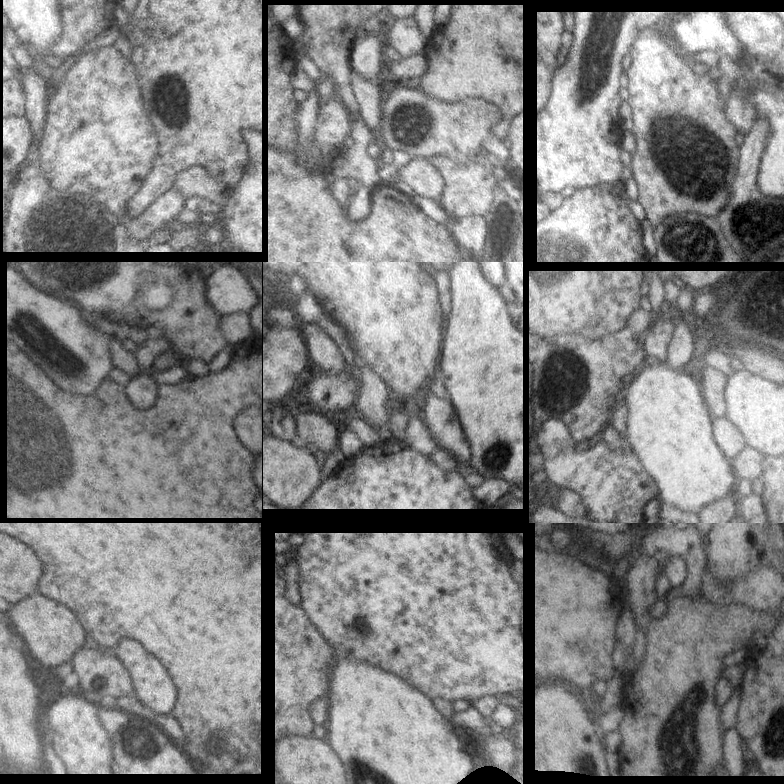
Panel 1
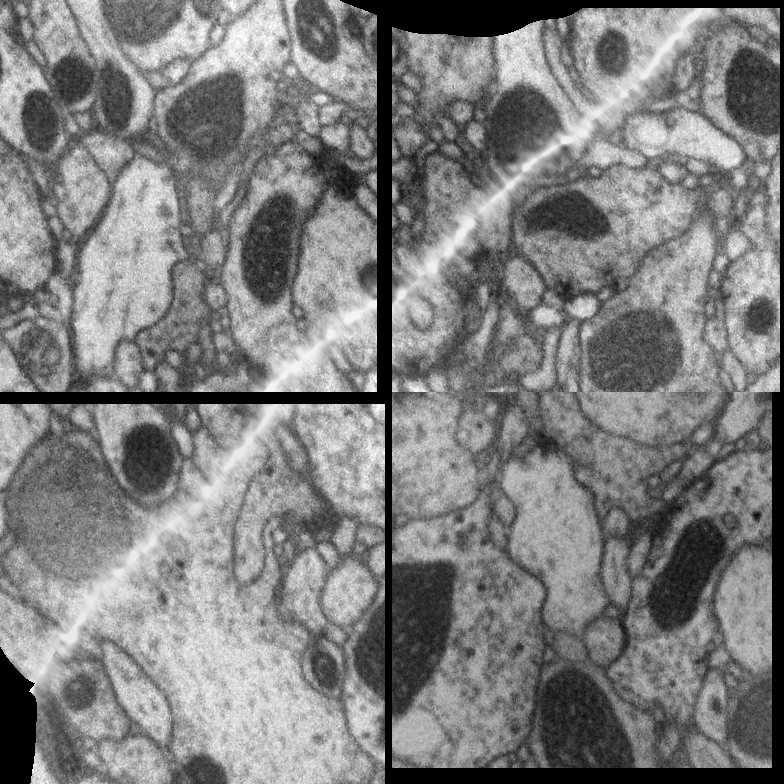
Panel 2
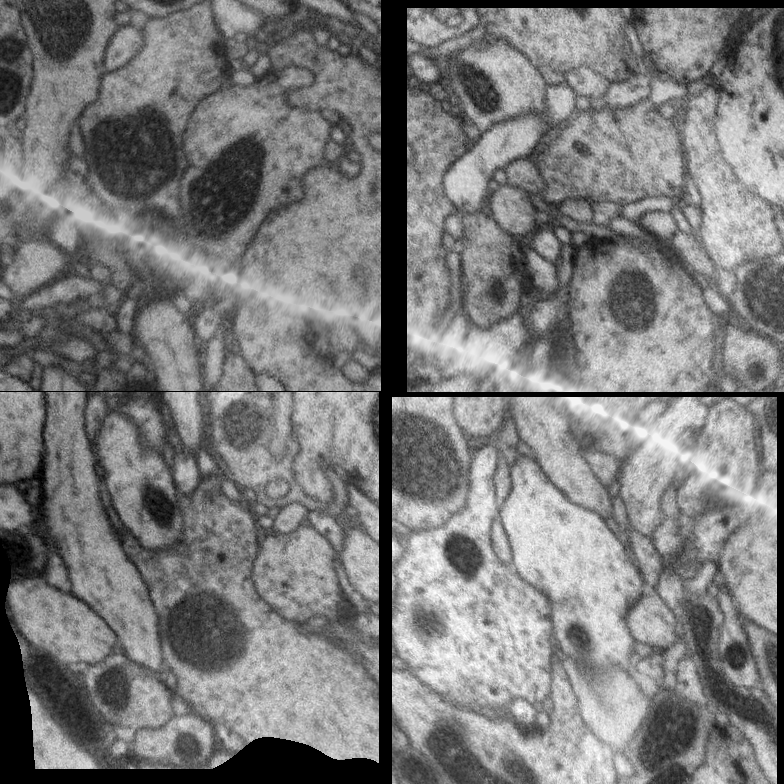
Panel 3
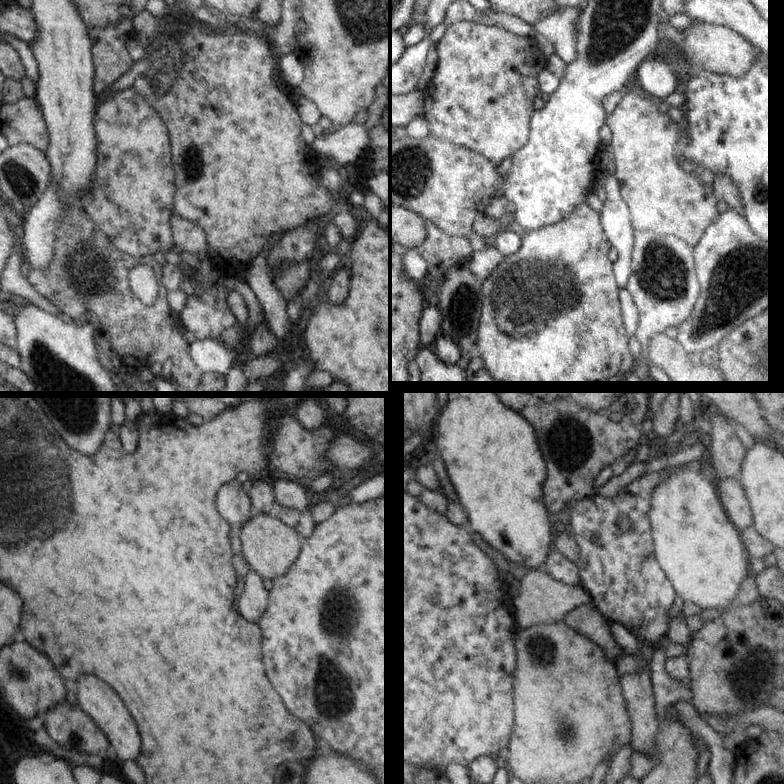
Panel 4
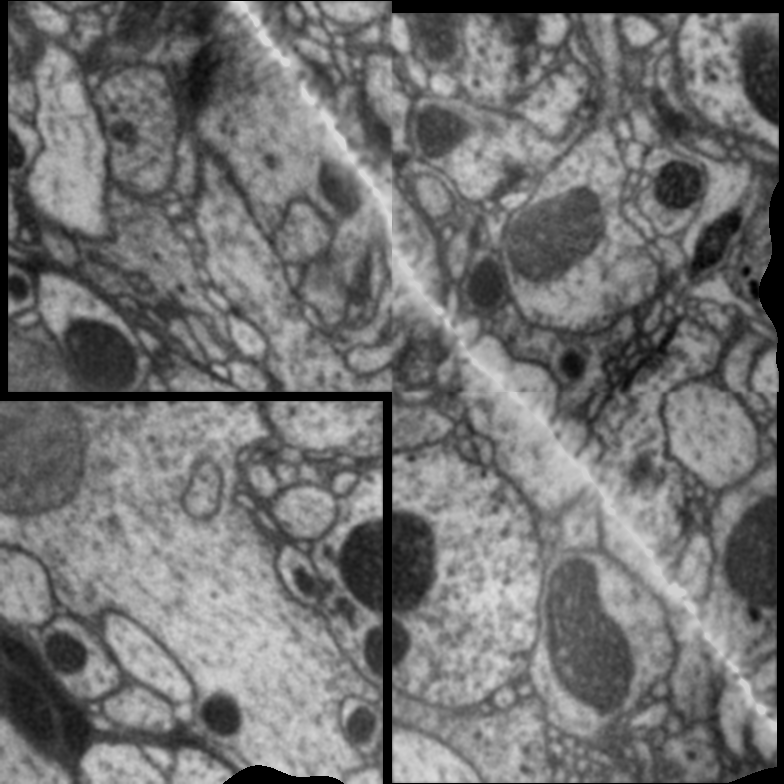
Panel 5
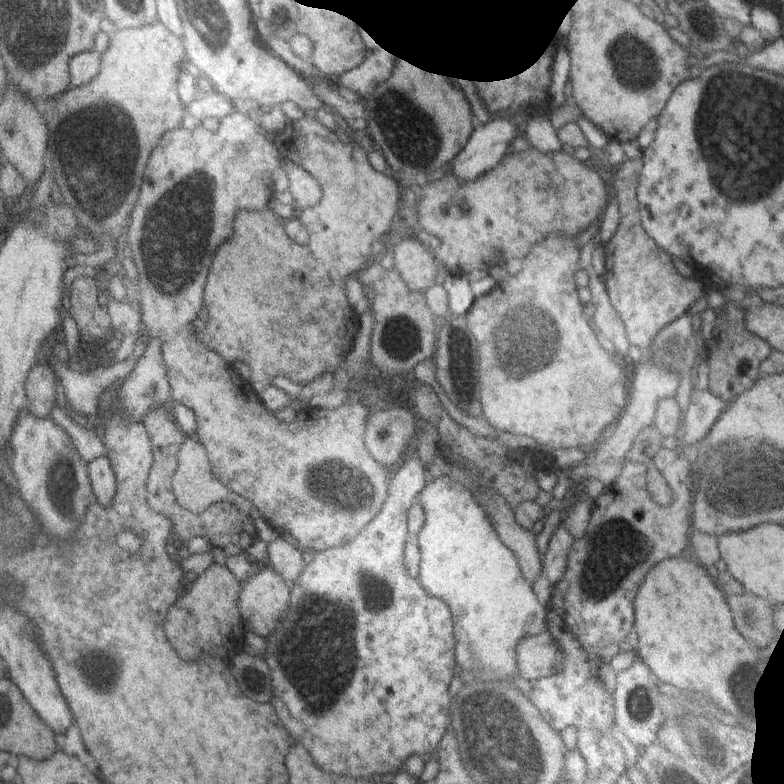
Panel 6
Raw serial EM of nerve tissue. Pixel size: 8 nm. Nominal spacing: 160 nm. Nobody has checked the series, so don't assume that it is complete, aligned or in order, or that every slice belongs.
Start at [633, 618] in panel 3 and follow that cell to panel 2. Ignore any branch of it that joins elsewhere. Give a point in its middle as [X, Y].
[605, 639]

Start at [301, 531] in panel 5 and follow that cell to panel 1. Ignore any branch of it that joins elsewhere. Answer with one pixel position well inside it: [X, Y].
[289, 477]

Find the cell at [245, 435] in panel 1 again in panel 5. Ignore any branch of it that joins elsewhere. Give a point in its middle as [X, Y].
[265, 485]

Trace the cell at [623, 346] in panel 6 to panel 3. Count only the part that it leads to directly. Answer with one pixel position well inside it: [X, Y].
[691, 254]

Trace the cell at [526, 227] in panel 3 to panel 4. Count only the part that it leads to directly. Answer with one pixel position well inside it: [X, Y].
[405, 227]

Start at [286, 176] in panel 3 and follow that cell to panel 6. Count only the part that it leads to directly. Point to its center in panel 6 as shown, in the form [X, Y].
[313, 479]

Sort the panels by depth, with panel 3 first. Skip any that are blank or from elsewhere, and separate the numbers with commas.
3, 6, 2, 5, 4, 1

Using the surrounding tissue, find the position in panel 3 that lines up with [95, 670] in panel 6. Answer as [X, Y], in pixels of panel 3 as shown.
[190, 623]

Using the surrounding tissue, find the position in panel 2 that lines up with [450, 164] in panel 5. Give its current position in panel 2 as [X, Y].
[531, 248]

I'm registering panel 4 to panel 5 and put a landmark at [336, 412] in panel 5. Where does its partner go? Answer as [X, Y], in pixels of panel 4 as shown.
[309, 447]

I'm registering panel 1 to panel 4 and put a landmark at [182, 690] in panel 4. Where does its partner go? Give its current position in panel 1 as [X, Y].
[209, 630]

